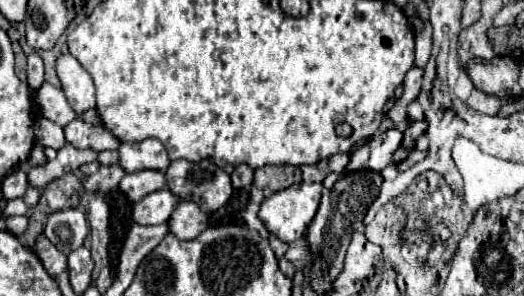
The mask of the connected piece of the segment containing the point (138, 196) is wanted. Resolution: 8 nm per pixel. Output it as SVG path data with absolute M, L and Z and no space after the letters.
M141 170L141 172L125 174L123 180L119 182L119 190L131 202L139 202L147 194L157 192L161 188L165 188L165 176L163 176L163 172L157 172L157 170Z

